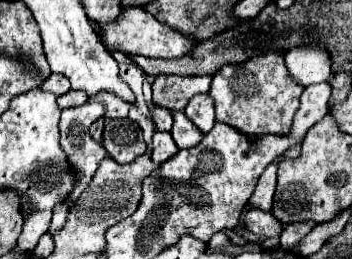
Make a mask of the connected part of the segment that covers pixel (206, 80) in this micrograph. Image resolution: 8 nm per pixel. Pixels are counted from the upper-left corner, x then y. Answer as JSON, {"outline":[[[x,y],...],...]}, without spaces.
{"outline":[[[160,74],[152,82],[154,104],[184,110],[186,102],[200,92],[208,92],[212,76],[178,76],[178,74]]]}

